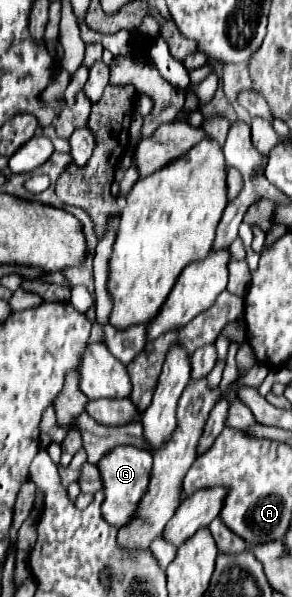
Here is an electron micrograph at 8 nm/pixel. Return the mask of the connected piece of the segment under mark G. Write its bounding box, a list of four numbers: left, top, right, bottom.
[96,445,152,527]

